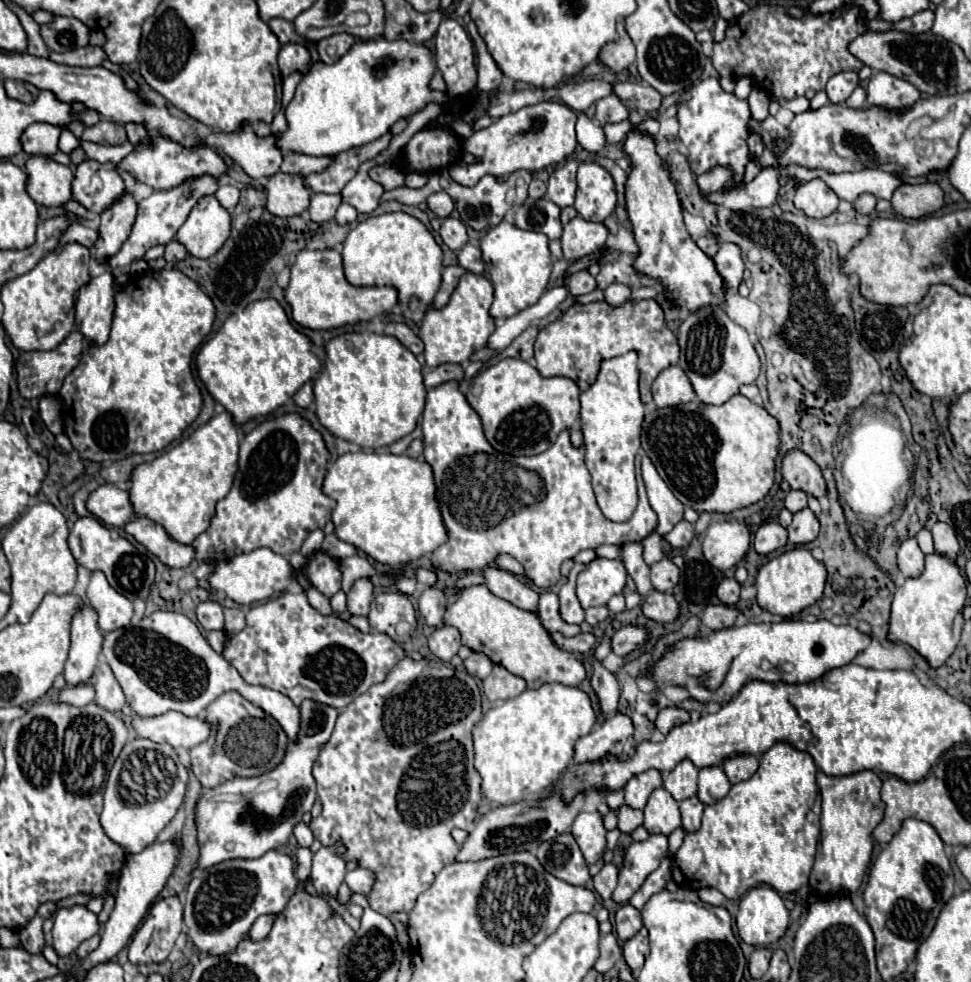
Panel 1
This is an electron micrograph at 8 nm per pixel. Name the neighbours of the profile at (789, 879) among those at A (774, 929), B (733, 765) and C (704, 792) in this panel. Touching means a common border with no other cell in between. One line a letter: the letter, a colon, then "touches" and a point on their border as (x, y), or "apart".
A: touches (758, 885)
B: touches (750, 775)
C: touches (721, 798)

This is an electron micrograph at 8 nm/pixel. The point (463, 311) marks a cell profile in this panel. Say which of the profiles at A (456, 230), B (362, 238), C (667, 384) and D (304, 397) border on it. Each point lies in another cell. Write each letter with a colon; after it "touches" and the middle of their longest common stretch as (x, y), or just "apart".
A: apart
B: touches (423, 316)
C: apart
D: apart

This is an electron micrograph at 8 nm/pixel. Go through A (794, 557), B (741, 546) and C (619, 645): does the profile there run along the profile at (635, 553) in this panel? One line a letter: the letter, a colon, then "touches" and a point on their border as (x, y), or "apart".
A: apart
B: apart
C: apart

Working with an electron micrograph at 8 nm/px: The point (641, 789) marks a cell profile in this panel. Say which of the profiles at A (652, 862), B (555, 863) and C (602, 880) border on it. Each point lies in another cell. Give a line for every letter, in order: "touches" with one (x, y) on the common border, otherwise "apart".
A: apart
B: apart
C: apart

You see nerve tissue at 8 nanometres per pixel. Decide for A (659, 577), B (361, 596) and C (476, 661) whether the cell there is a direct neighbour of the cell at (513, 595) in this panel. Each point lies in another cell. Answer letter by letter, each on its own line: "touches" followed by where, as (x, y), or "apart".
A: apart
B: apart
C: apart

